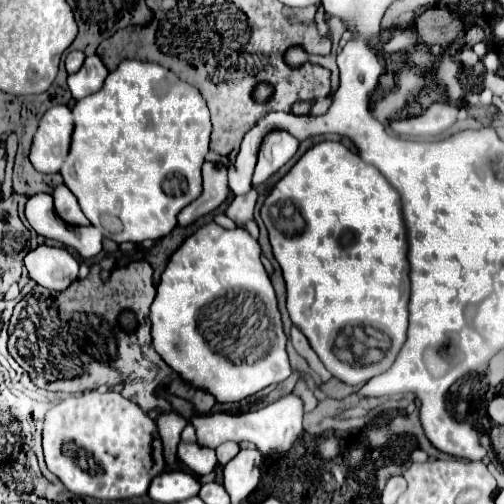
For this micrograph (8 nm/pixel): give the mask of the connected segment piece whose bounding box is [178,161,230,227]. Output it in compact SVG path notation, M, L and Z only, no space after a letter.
M206 161L202 167L202 177L204 177L204 193L178 215L180 227L186 227L186 225L194 223L196 219L216 211L230 195L228 171L224 165Z

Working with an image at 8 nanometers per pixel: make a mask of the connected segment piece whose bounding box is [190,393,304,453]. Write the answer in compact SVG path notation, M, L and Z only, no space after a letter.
M291 393L256 411L248 411L248 413L240 413L240 415L230 415L230 413L198 415L198 417L192 417L190 423L196 429L198 443L204 447L214 449L226 441L236 441L236 443L250 441L264 453L288 453L290 447L294 445L294 441L298 439L298 435L303 433L303 416L304 409L301 399Z

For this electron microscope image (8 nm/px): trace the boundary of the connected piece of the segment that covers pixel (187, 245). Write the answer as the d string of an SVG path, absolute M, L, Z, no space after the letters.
M208 223L204 227L200 227L194 235L190 235L182 245L180 249L170 257L162 277L160 277L160 285L156 289L156 299L150 307L150 321L152 321L152 345L154 349L158 351L158 355L176 371L184 377L184 381L188 383L194 383L196 387L202 387L202 389L208 389L216 401L220 403L236 403L236 401L242 401L244 397L248 395L254 395L258 393L260 389L268 387L268 385L274 385L274 383L282 383L288 375L290 375L290 361L288 361L288 353L286 353L286 343L288 343L288 337L284 333L284 327L282 327L282 319L280 319L280 311L278 311L278 301L276 301L276 293L274 293L274 287L272 287L272 281L262 265L262 247L258 243L258 239L254 239L246 229L224 229L216 223Z

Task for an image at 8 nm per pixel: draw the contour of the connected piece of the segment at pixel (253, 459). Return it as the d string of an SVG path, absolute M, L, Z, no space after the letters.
M242 449L228 465L224 465L224 489L232 503L242 503L260 483L262 453L258 449Z

